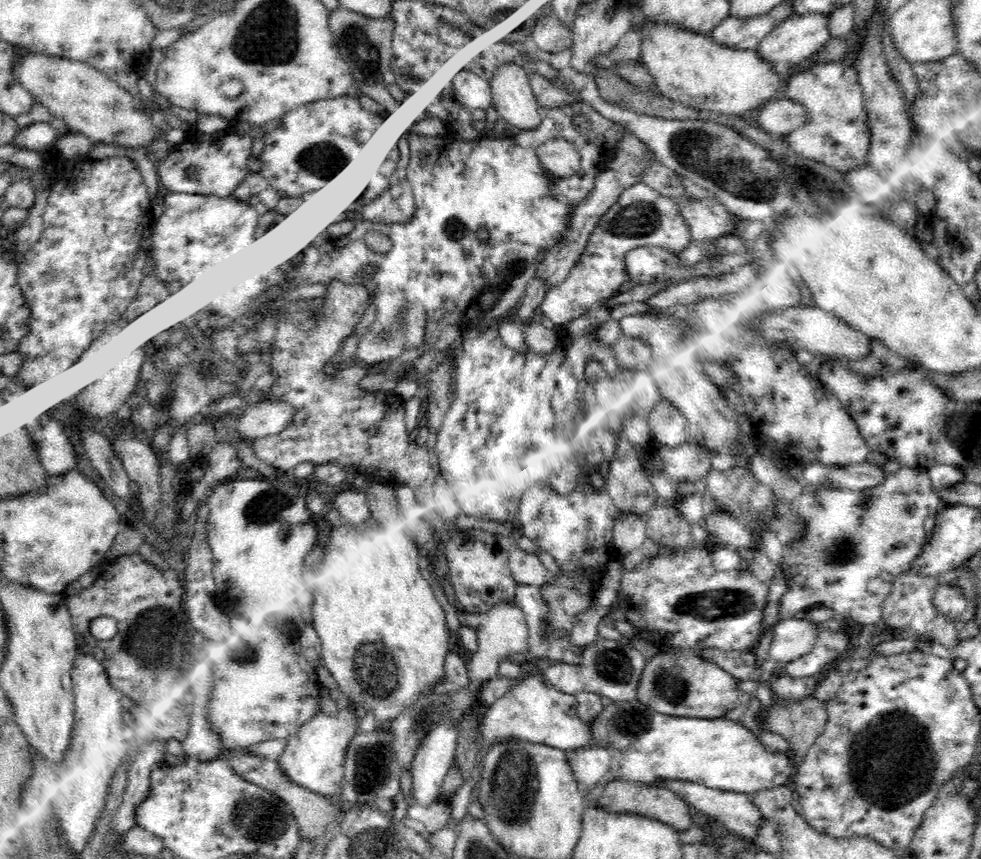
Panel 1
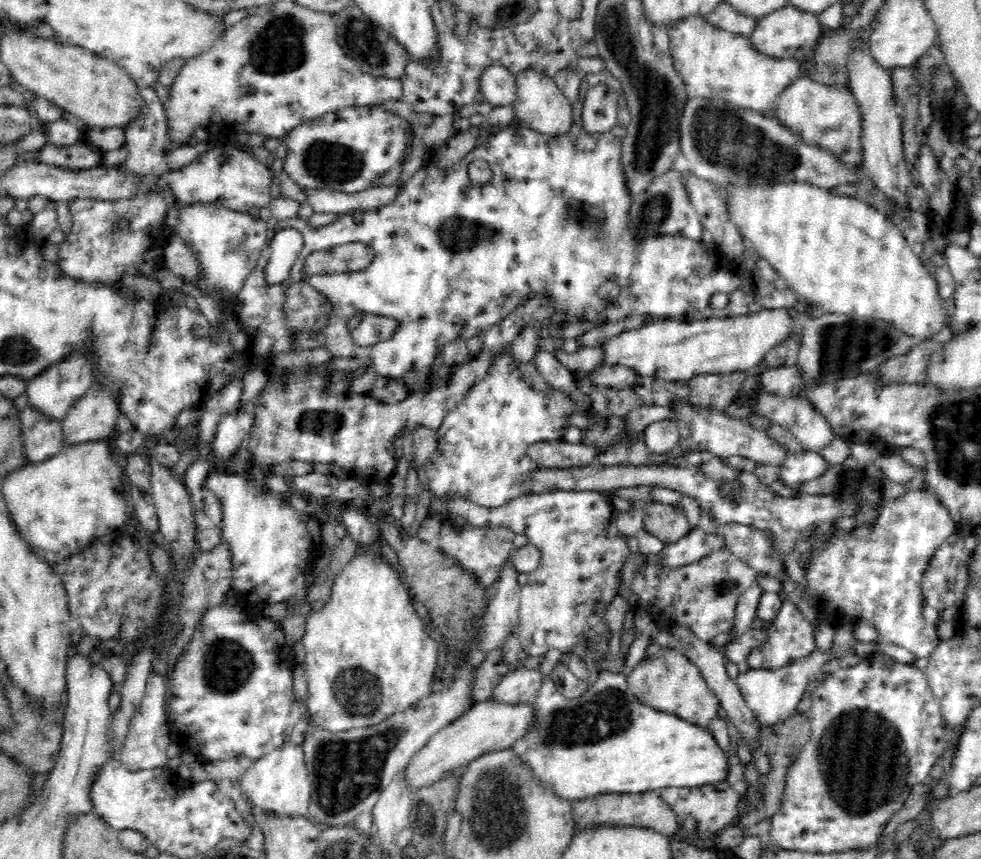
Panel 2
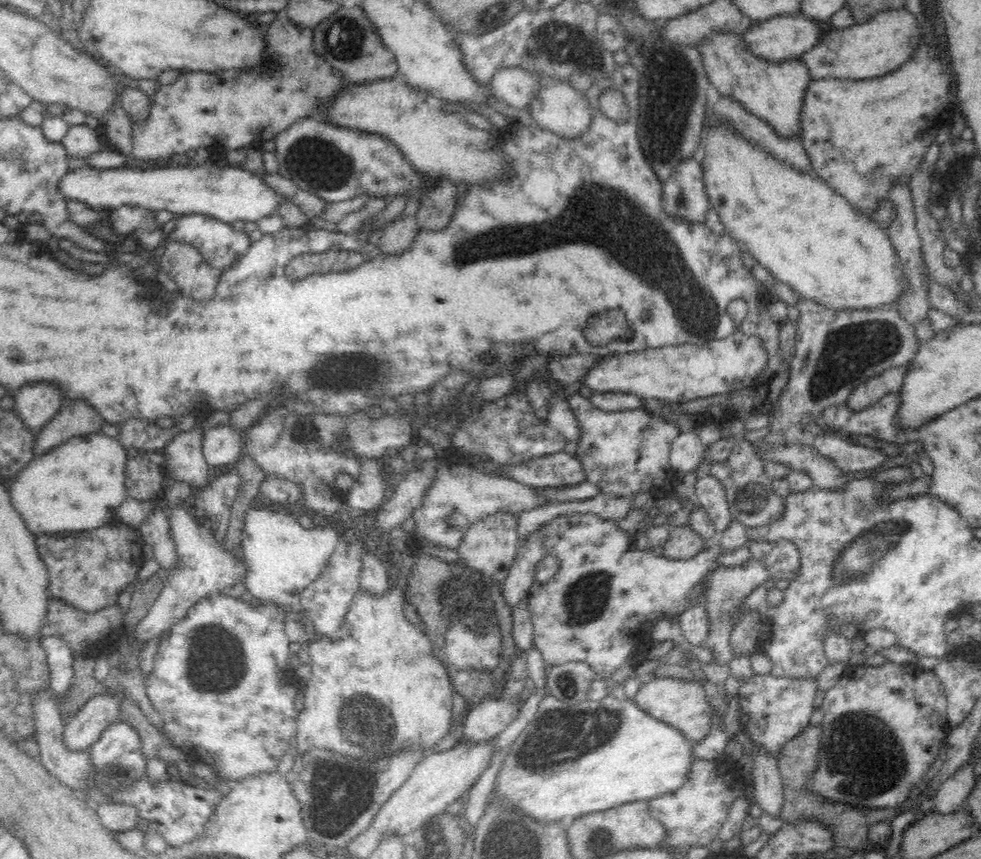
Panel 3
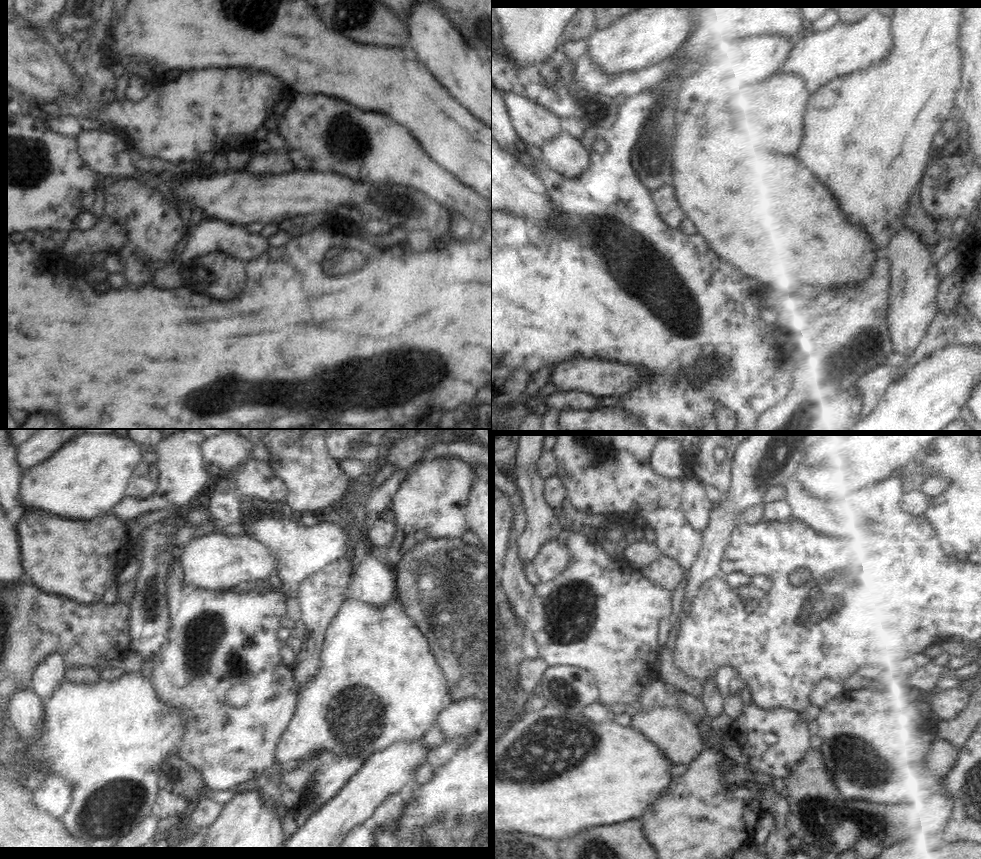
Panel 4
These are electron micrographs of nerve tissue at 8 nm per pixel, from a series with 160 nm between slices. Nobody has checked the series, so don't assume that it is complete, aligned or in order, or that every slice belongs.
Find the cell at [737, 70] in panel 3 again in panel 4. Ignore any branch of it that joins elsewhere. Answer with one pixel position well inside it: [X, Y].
[773, 110]

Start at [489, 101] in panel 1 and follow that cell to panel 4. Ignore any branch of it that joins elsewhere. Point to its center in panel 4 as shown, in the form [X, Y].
[534, 124]

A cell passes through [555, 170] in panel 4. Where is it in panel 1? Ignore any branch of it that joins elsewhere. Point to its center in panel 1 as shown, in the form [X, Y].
[514, 102]

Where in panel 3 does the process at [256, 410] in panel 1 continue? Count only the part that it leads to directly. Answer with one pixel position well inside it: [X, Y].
[224, 446]

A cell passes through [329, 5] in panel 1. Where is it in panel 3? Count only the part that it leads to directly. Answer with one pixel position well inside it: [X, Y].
[310, 7]

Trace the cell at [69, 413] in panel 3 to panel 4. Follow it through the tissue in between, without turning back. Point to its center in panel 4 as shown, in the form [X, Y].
[41, 446]

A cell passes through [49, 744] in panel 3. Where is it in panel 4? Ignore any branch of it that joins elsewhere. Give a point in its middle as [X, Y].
[25, 709]

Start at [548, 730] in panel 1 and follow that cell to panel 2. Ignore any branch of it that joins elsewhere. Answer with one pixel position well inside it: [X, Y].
[485, 729]

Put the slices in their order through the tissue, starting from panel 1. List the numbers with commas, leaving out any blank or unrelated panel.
1, 2, 3, 4

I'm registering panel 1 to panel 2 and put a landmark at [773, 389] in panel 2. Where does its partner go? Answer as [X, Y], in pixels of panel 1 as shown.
[793, 399]

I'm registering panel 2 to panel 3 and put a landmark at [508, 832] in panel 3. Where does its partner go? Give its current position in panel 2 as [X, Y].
[502, 820]

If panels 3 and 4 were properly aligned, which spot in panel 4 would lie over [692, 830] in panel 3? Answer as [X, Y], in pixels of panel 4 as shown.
[696, 842]

